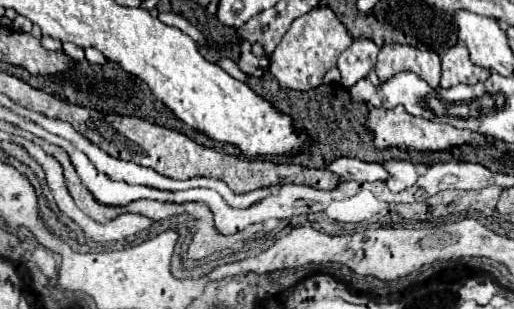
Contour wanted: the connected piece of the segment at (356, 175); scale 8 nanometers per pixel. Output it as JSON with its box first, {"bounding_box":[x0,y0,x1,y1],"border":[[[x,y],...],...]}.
{"bounding_box":[326,157,388,181],"border":[[[336,157],[326,163],[342,181],[386,181],[388,171],[380,163],[366,163],[356,157]]]}

